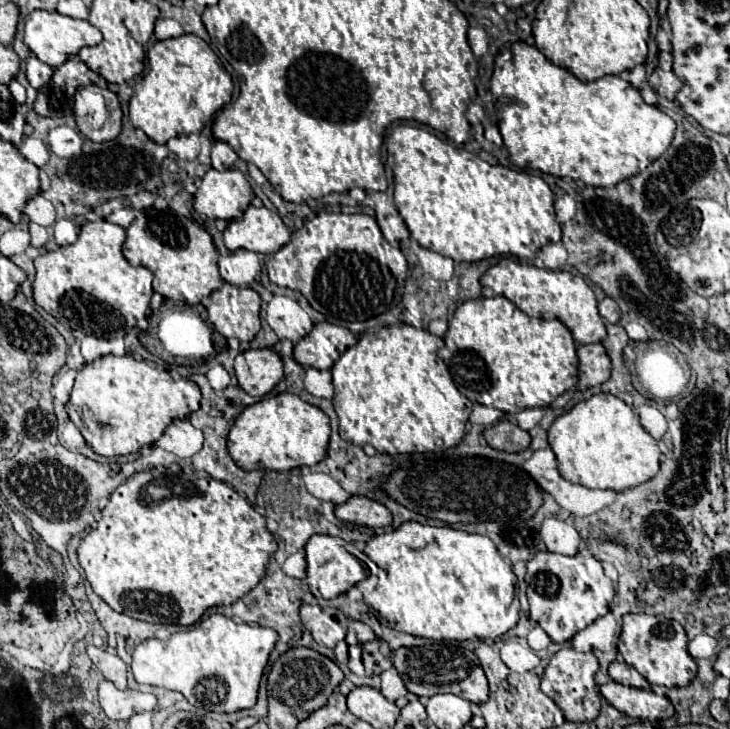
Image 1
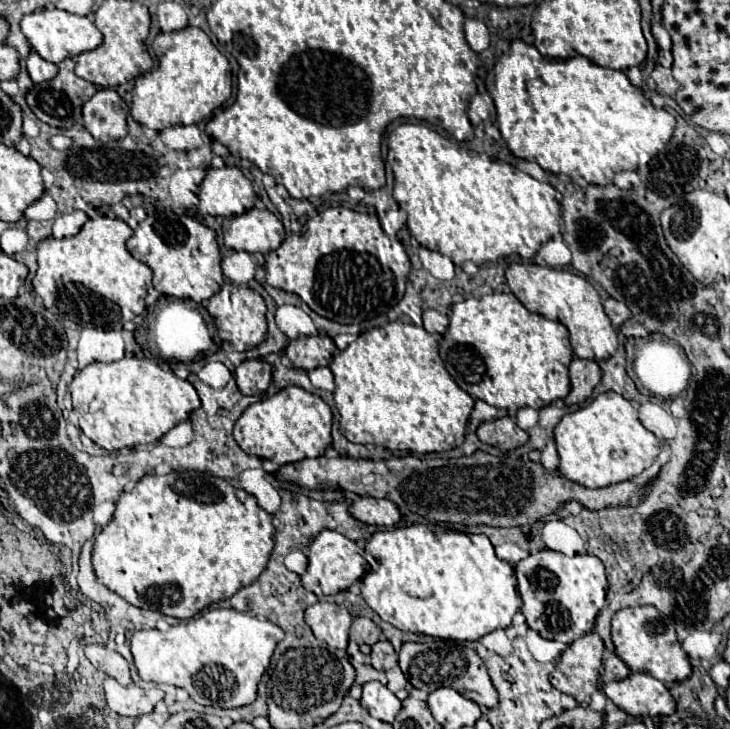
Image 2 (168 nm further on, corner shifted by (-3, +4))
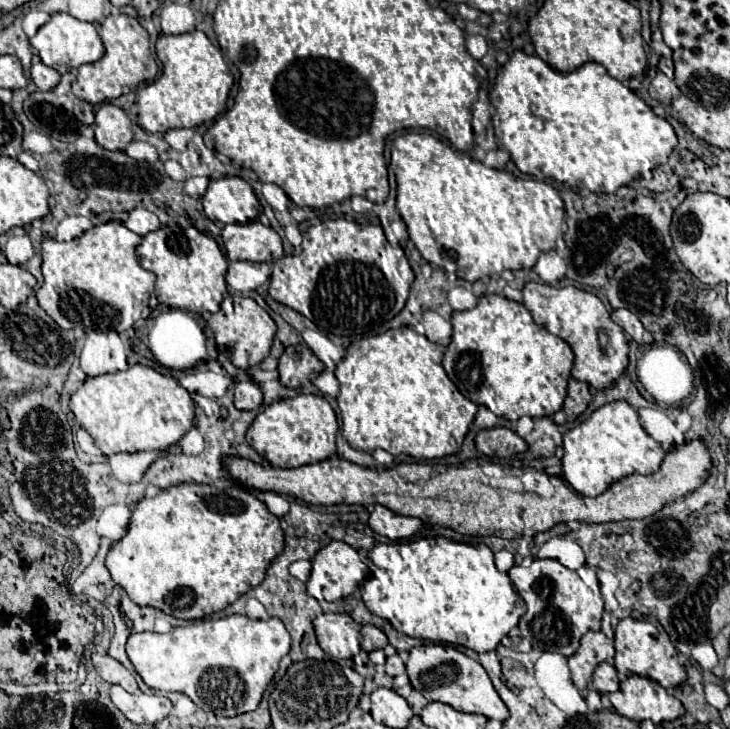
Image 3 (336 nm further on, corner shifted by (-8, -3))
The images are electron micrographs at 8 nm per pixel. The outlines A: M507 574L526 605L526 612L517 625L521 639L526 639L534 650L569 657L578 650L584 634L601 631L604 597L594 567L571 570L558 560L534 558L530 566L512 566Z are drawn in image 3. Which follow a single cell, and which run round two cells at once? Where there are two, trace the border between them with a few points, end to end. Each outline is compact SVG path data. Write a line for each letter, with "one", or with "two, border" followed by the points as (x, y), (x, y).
A: one

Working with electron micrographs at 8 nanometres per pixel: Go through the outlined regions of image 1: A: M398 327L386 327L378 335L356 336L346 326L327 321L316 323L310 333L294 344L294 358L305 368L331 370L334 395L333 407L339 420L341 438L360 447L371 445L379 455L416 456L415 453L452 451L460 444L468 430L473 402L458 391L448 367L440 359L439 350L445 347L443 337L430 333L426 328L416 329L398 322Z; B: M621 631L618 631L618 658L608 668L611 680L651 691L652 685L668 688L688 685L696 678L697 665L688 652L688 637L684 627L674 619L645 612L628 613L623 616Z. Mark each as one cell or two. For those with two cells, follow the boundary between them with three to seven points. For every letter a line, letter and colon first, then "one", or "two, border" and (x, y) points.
A: two, border (359, 336), (356, 342), (348, 347), (333, 363), (331, 369)
B: two, border (619, 658), (633, 666), (651, 686)

